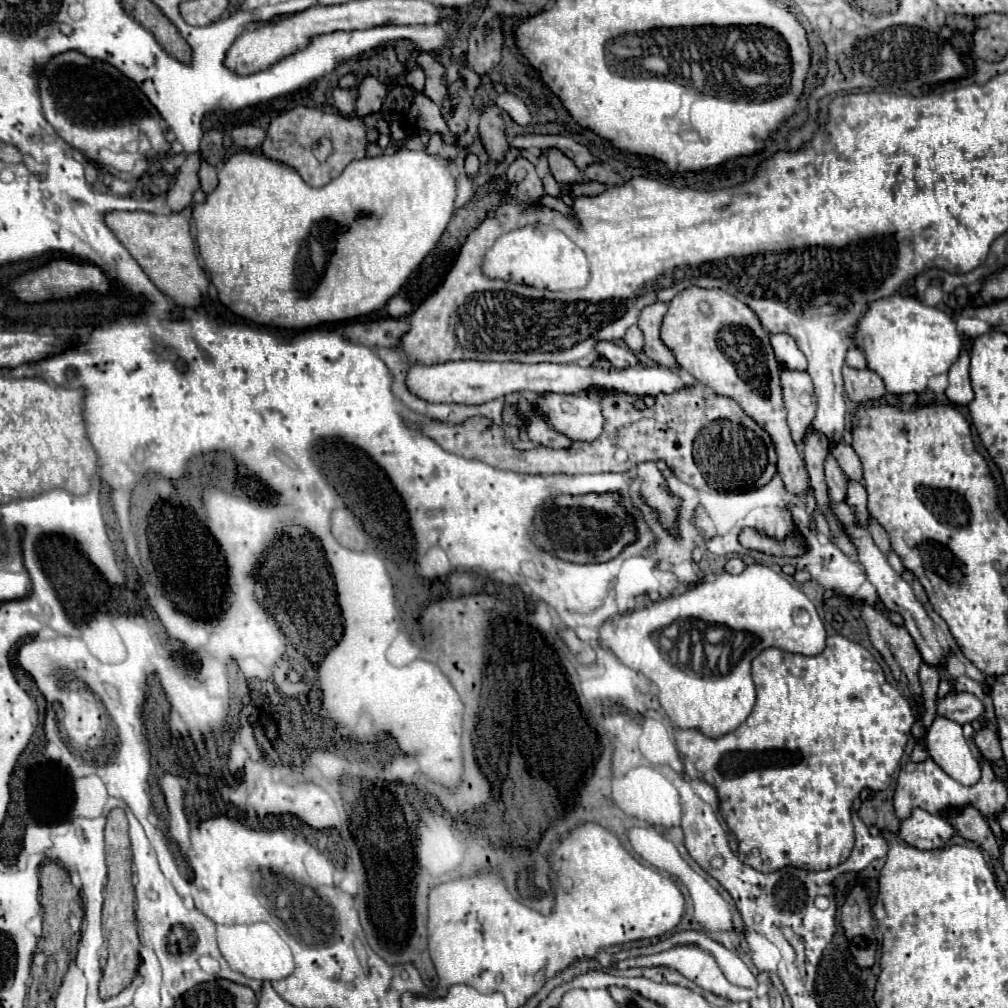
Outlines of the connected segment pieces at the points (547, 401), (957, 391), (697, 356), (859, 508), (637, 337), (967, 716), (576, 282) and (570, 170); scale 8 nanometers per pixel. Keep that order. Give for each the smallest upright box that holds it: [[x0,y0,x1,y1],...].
[[534,393,604,441],[946,345,974,405],[660,287,808,497],[844,479,870,527],[624,325,644,353],[936,691,984,725],[482,223,588,291],[546,149,584,185]]

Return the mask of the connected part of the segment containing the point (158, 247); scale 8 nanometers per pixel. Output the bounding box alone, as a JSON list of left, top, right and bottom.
[104,209,208,307]

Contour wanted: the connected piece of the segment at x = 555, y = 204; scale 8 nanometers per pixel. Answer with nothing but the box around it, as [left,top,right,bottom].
[540,195,570,215]

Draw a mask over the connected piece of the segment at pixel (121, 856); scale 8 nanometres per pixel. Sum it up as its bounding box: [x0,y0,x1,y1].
[100,809,140,999]

